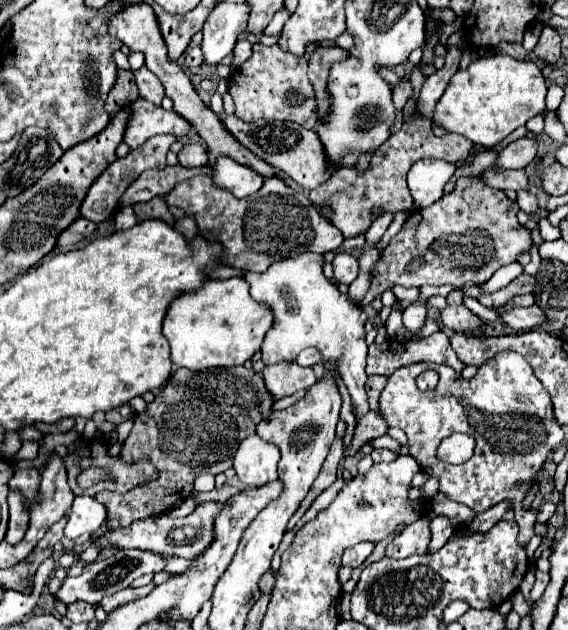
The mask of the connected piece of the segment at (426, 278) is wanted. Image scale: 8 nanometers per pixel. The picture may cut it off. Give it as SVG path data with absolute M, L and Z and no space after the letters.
M459 177L451 193L407 217L403 229L385 247L385 259L381 259L381 267L377 267L361 305L369 305L395 285L453 285L465 289L489 281L497 269L515 263L521 253L533 249L531 231L519 225L517 211L515 201L489 187L483 179Z

